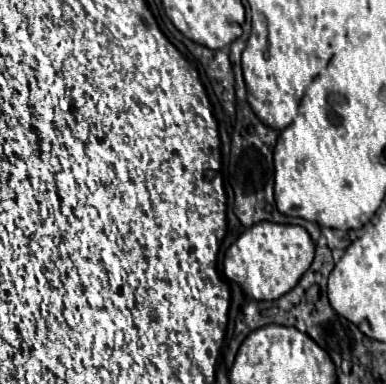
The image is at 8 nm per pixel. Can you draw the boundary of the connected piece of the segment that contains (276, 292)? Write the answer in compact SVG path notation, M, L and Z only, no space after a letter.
M259 221L253 227L249 227L227 249L223 259L223 271L231 281L241 285L247 297L269 301L269 299L279 299L281 295L291 291L301 279L301 275L309 269L313 257L315 257L315 245L305 227Z

